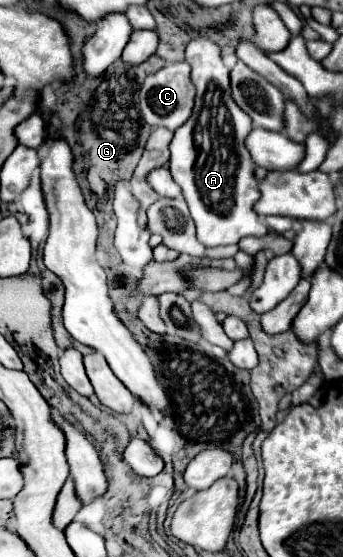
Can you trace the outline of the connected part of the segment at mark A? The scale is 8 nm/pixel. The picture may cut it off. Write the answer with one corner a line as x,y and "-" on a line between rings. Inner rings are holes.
198,37
188,43
186,61
192,67
192,81
198,93
190,119
180,129
176,129
174,139
170,143
170,173
180,185
184,199
190,207
192,219
198,229
198,241
204,247
212,249
220,245
236,245
242,237
248,235
262,237
268,233
268,227
260,223
260,217
252,209
252,205
258,201
258,183
254,179
254,163
244,147
244,139
250,133
252,123
250,117
230,97
230,69
222,63
220,47
208,37

